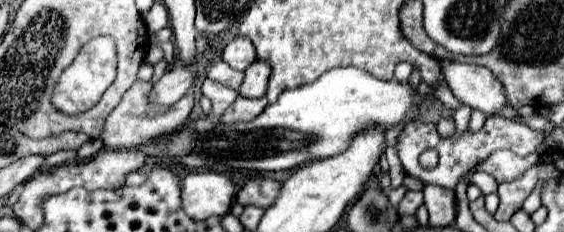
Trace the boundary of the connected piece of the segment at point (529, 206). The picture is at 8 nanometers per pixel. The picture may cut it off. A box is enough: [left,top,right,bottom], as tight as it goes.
[522,181,544,213]

